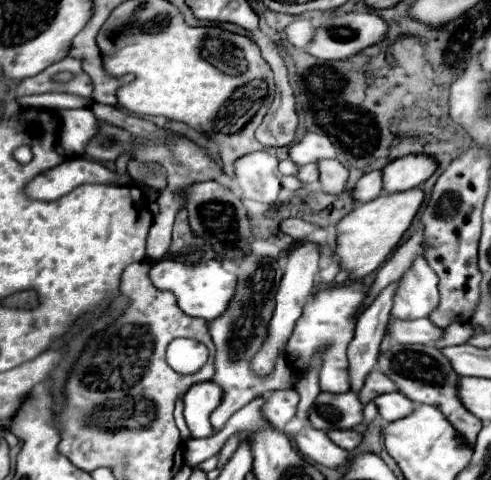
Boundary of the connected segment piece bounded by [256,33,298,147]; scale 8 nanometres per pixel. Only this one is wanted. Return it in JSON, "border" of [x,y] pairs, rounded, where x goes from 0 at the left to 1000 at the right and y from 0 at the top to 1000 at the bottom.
{"border":[[[546,73],[525,77],[525,94],[534,102],[534,119],[558,148],[562,165],[562,210],[546,227],[534,260],[521,269],[521,290],[550,306],[578,306],[595,302],[607,273],[607,235],[603,235],[603,206],[587,165],[587,144],[574,115],[562,102],[562,85]]]}

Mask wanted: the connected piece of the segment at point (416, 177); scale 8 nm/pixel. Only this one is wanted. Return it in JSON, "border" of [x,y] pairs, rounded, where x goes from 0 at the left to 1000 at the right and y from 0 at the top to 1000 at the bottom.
{"border":[[[831,323],[786,344],[782,356],[782,398],[807,402],[859,385],[888,356],[892,335],[880,323]]]}

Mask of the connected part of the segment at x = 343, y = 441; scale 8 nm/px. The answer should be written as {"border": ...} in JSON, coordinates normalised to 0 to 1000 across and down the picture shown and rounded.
{"border":[[[697,894],[697,898],[668,898],[668,910],[697,935],[721,940],[737,923],[737,906],[717,894]]]}

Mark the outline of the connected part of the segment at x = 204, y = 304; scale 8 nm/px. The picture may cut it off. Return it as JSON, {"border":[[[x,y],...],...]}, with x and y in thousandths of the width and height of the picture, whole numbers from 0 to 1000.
{"border":[[[326,540],[305,560],[305,581],[318,602],[350,606],[363,619],[367,644],[387,660],[411,660],[432,669],[436,660],[448,660],[456,644],[464,644],[477,610],[481,610],[481,573],[460,565],[448,544],[428,540],[399,552],[387,548],[363,548],[354,540]]]}

